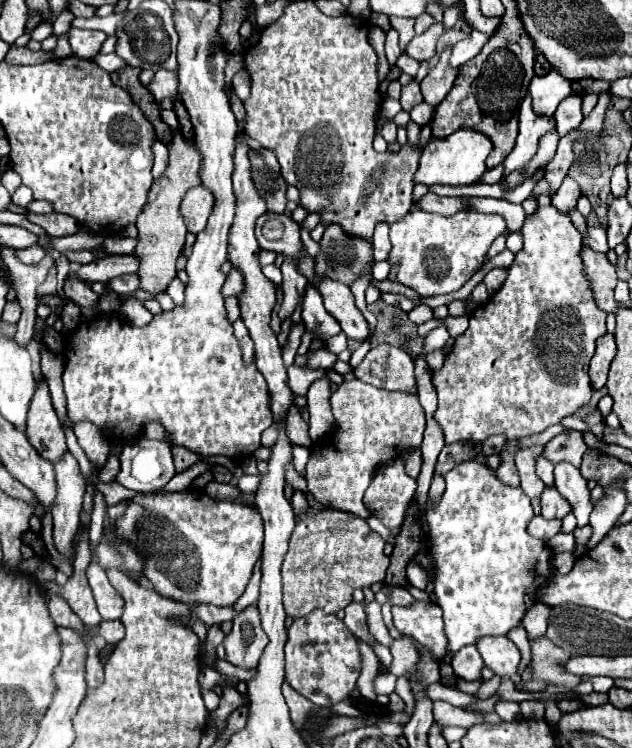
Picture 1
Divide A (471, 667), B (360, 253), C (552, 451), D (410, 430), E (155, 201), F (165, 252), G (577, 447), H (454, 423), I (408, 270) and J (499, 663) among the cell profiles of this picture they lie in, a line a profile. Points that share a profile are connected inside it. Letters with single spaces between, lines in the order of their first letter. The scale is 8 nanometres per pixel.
A
B
C G
D
E F
H
I
J

